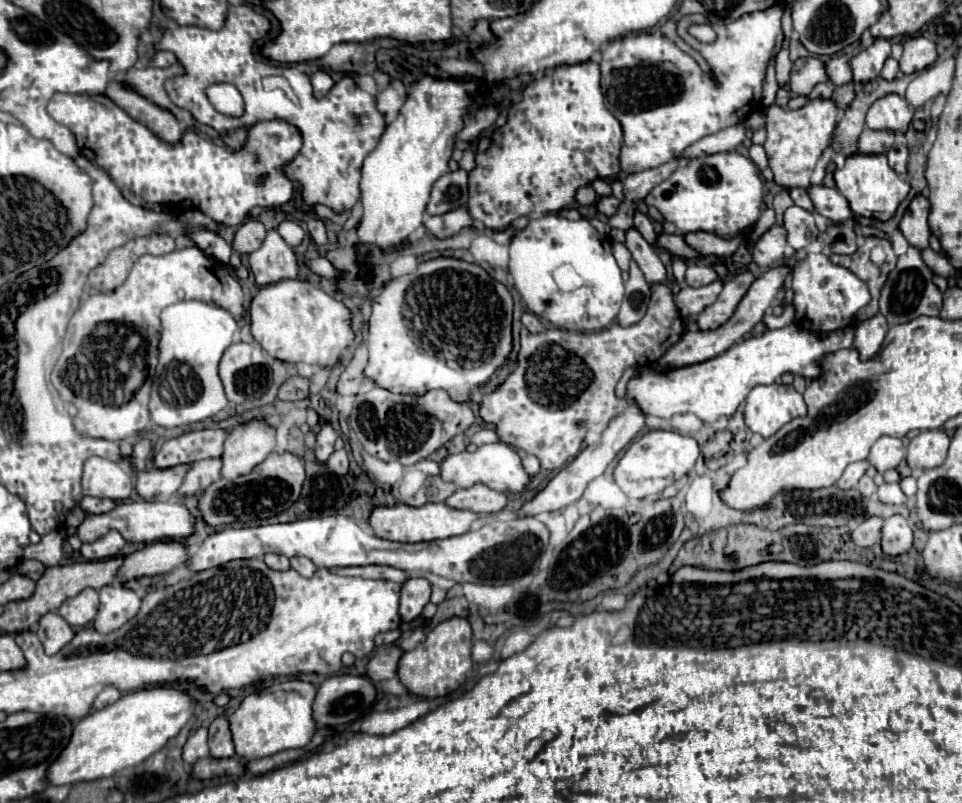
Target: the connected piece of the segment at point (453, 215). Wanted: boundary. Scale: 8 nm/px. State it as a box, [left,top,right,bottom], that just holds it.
[426,207,474,237]

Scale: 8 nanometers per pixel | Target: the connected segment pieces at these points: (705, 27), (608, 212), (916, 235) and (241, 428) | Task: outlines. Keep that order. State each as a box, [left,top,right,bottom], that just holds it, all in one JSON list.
[[689,24,716,43],[596,195,620,217],[898,195,930,251],[222,419,276,479]]

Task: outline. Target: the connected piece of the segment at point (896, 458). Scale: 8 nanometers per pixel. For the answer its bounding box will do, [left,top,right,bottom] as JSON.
[868,437,906,473]

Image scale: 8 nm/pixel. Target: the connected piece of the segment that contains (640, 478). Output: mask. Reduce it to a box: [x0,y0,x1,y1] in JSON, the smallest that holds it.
[614,431,698,499]

